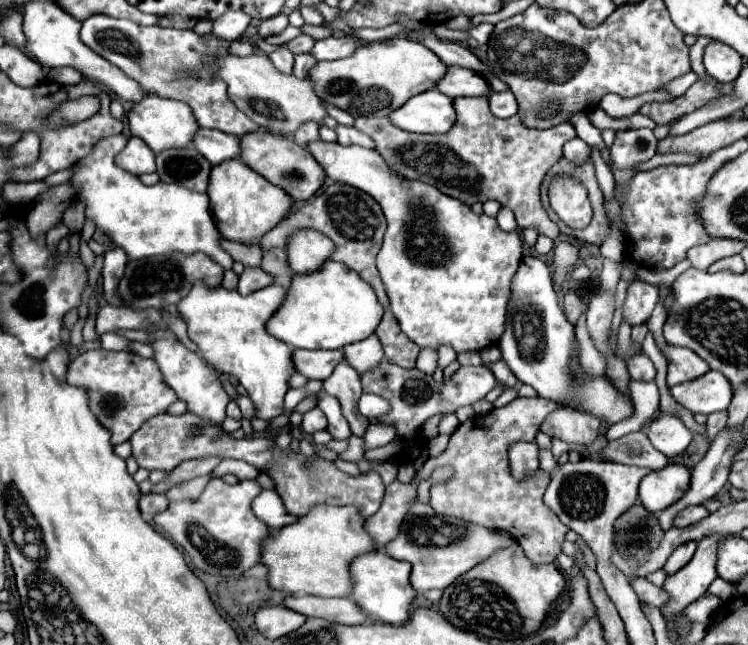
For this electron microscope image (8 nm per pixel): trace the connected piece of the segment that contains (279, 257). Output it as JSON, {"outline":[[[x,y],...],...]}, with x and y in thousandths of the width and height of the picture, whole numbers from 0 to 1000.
{"outline":[[[364,386],[364,389],[353,389],[350,395],[350,408],[348,414],[353,420],[358,420],[361,426],[366,426],[366,436],[377,445],[385,445],[388,442],[388,417],[385,417],[385,408],[382,408],[382,392],[374,389],[374,386]]]}

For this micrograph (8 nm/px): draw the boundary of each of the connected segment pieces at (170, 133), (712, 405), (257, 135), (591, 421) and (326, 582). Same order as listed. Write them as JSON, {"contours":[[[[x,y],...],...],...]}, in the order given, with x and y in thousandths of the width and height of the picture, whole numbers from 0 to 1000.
{"contours":[[[[201,147],[198,153],[179,160],[176,169],[168,175],[168,181],[171,181],[174,209],[190,216],[206,237],[214,237],[214,234],[227,231],[227,228],[241,228],[241,231],[254,228],[257,209],[265,200],[259,178],[257,178],[257,169],[249,160],[217,153],[217,150],[209,150],[209,147]]],[[[947,575],[933,588],[896,600],[896,609],[909,628],[922,634],[925,640],[941,643],[968,637],[979,619],[976,594],[960,575]]],[[[340,203],[340,206],[321,212],[321,228],[324,228],[321,250],[326,256],[337,259],[337,265],[356,274],[364,287],[377,290],[393,312],[414,309],[433,284],[436,268],[422,253],[422,247],[417,247],[417,237],[412,231],[396,225],[385,212],[366,209],[366,206],[358,206],[358,203]]],[[[746,628],[746,637],[733,643],[733,650],[722,659],[722,668],[735,674],[738,681],[749,681],[783,696],[786,687],[797,684],[802,653],[786,640]]],[[[422,783],[412,798],[398,802],[396,811],[377,817],[372,826],[361,826],[350,842],[350,873],[358,879],[358,907],[364,913],[380,916],[385,922],[425,922],[425,926],[465,926],[471,913],[465,873],[489,857],[500,854],[500,839],[487,826],[487,805],[473,786],[447,786],[447,783]]]]}

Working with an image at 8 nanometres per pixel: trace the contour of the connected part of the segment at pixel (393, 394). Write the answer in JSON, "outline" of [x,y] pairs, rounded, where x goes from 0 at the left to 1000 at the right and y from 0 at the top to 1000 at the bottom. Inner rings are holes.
{"outline":[[[516,557],[508,560],[508,566],[503,566],[497,575],[481,581],[481,588],[484,588],[487,609],[503,609],[521,622],[524,634],[508,653],[529,659],[529,665],[532,665],[529,684],[537,687],[540,699],[551,699],[553,693],[559,693],[559,687],[548,684],[548,681],[553,681],[559,674],[559,665],[564,662],[564,656],[572,647],[591,643],[591,640],[610,640],[610,634],[615,634],[620,628],[631,628],[634,622],[644,619],[663,597],[663,584],[658,581],[658,575],[644,566],[615,569],[602,588],[588,591],[588,600],[586,600],[586,594],[578,588],[578,581],[567,581],[556,569],[553,572],[529,569],[529,566],[519,563]]]}

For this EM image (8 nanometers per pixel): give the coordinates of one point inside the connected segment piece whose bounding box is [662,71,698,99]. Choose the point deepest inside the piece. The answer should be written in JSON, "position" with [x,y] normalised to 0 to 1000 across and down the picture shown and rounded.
{"position":[906,133]}

